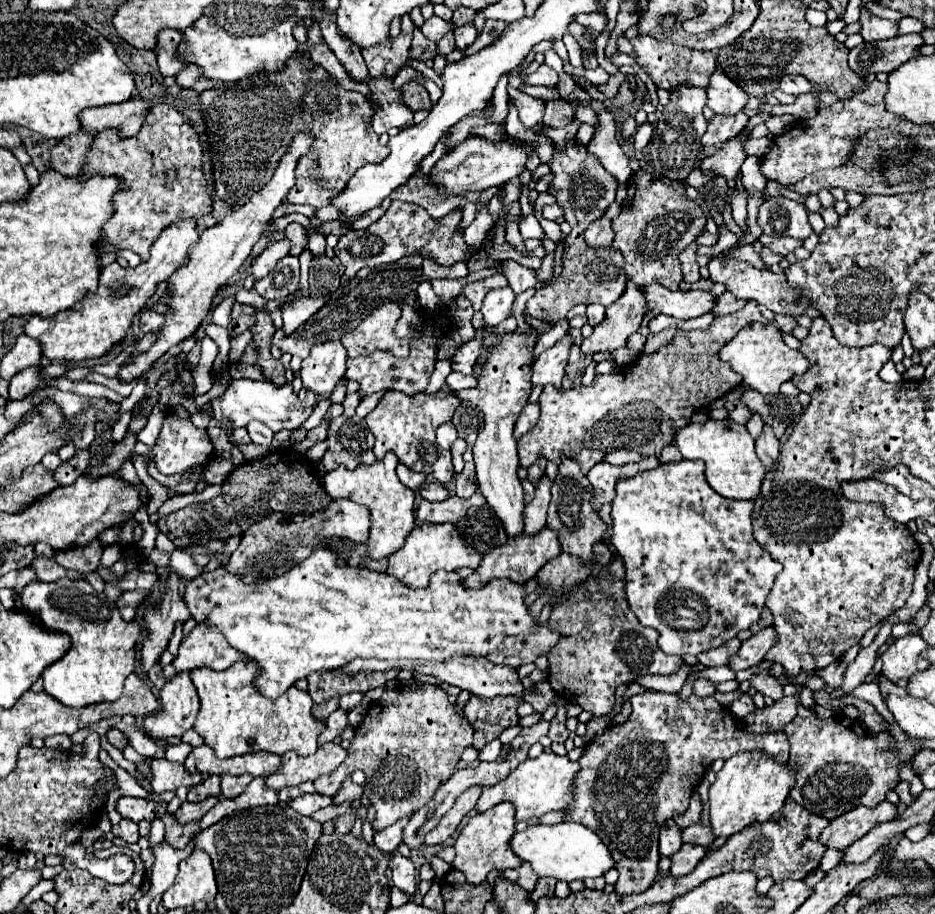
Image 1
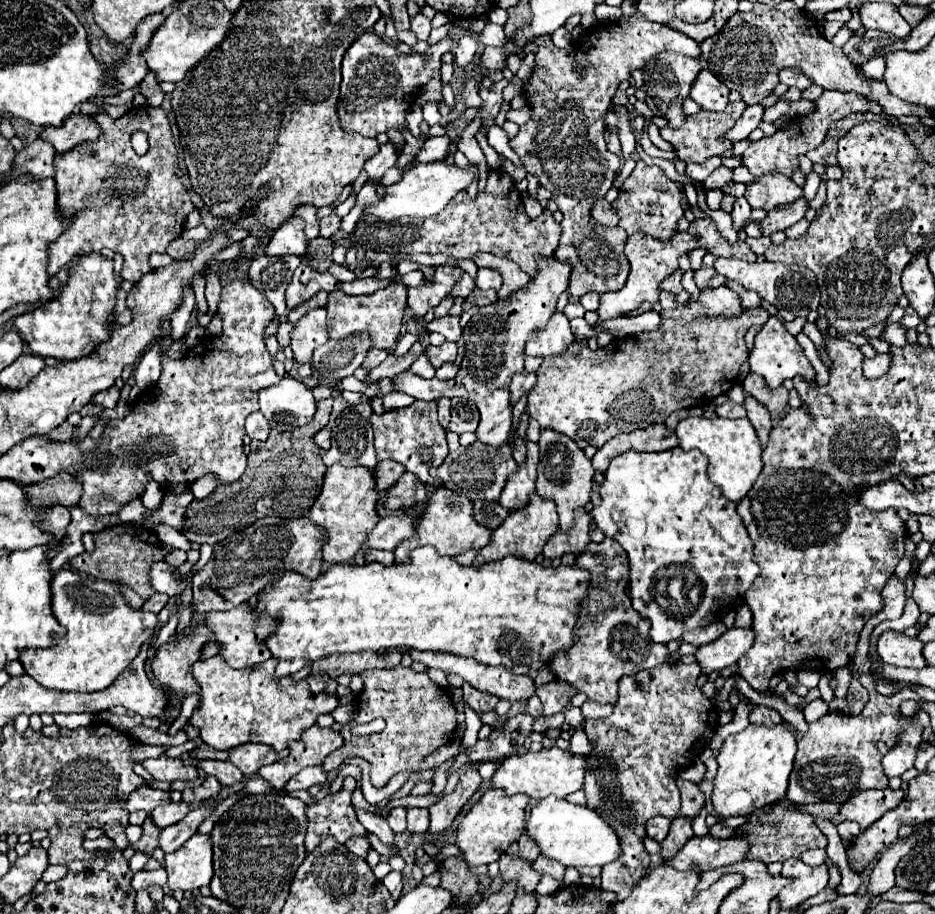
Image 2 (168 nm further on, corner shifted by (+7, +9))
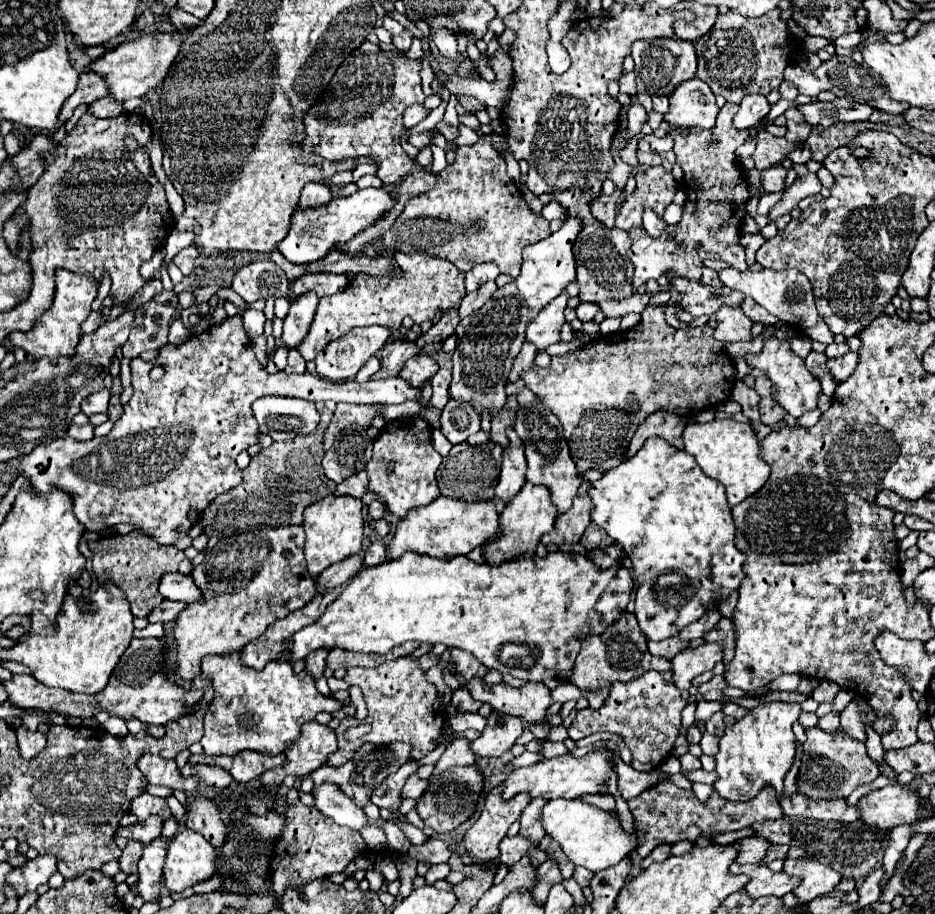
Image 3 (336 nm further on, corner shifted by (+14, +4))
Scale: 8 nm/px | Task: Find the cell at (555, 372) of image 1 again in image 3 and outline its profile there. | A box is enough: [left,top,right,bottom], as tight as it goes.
[525,292,567,352]

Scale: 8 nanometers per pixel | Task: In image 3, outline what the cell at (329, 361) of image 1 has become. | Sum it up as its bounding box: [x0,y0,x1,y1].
[281,292,319,348]

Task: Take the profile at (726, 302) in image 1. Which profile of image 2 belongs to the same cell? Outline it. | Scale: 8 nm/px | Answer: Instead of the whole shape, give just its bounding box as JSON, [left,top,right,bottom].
[728,281,762,309]

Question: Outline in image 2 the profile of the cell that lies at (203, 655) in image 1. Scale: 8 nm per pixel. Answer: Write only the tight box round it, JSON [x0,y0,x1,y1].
[206,603,276,669]

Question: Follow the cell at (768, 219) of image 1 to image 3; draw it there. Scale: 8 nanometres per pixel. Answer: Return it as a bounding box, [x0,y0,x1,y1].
[749,166,787,196]

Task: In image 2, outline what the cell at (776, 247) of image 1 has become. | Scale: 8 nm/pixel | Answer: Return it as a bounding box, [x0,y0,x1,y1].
[760,197,808,235]

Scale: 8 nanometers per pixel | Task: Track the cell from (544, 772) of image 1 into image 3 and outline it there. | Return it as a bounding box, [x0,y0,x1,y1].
[503,752,634,834]

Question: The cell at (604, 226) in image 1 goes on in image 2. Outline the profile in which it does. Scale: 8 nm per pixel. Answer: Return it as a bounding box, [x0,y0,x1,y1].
[592,199,618,227]

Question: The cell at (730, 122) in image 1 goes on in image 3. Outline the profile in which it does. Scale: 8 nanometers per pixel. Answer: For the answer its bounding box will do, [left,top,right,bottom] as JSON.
[627,102,749,292]

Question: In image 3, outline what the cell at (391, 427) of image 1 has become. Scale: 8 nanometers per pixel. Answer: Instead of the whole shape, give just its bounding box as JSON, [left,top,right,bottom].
[365,416,441,518]

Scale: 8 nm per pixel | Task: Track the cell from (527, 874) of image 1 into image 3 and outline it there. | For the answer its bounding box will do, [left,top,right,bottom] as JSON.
[519,798,545,844]

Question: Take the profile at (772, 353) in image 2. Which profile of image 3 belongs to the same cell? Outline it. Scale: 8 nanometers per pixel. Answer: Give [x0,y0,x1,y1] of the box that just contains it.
[745,336,821,416]

